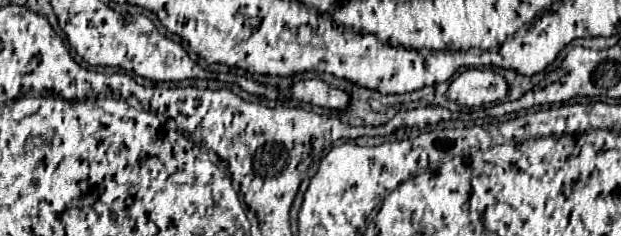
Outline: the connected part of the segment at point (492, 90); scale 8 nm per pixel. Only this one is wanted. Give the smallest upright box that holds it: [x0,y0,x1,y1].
[447,68,509,106]

